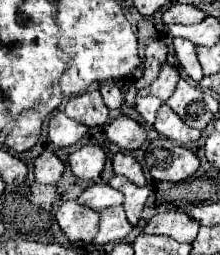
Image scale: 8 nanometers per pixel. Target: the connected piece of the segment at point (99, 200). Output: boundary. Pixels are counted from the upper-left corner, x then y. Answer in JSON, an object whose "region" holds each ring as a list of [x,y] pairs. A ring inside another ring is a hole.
{"region":[[[98,183],[98,185],[84,189],[76,201],[86,205],[86,207],[92,207],[94,211],[102,211],[106,207],[122,205],[124,195],[118,189],[112,189],[108,183]]]}

